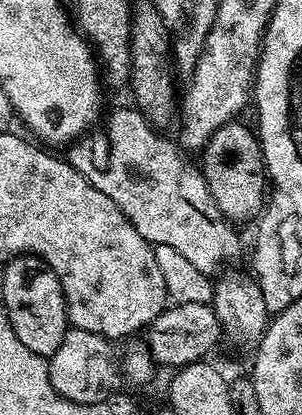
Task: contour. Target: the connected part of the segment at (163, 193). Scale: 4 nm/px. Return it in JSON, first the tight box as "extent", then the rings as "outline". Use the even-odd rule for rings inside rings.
{"extent":[70,110,240,275],"outline":[[[116,110],[108,118],[108,163],[105,166],[95,166],[92,154],[82,147],[72,150],[70,161],[82,177],[88,178],[98,192],[106,192],[116,207],[134,224],[138,236],[151,242],[153,247],[169,245],[180,252],[194,264],[203,274],[215,275],[219,266],[227,264],[231,258],[240,254],[240,238],[236,235],[237,227],[222,216],[218,204],[214,204],[214,196],[210,196],[210,188],[206,184],[199,165],[191,166],[182,153],[181,147],[175,141],[163,138],[161,131],[153,126],[139,110]]]}

